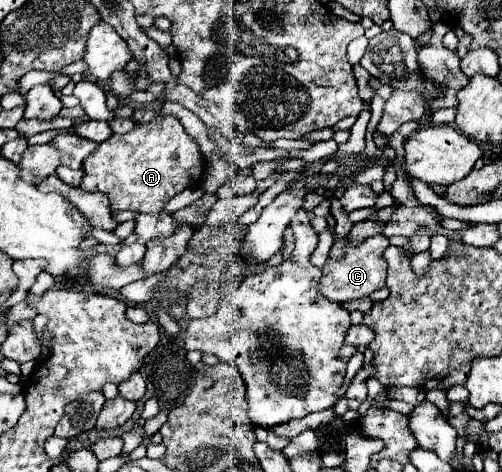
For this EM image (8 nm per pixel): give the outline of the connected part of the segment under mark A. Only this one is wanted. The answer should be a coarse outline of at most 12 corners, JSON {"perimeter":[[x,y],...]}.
{"perimeter":[[177,117],[111,135],[81,189],[159,213],[207,163]]}

